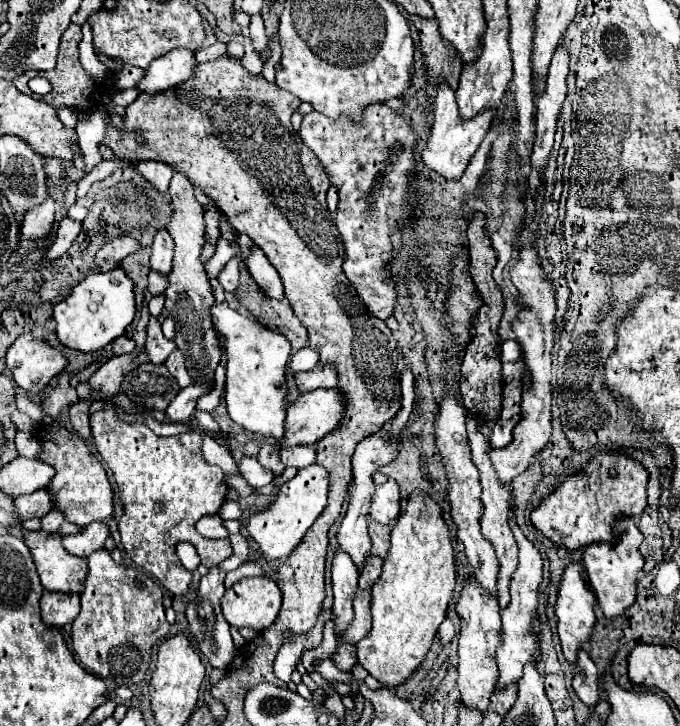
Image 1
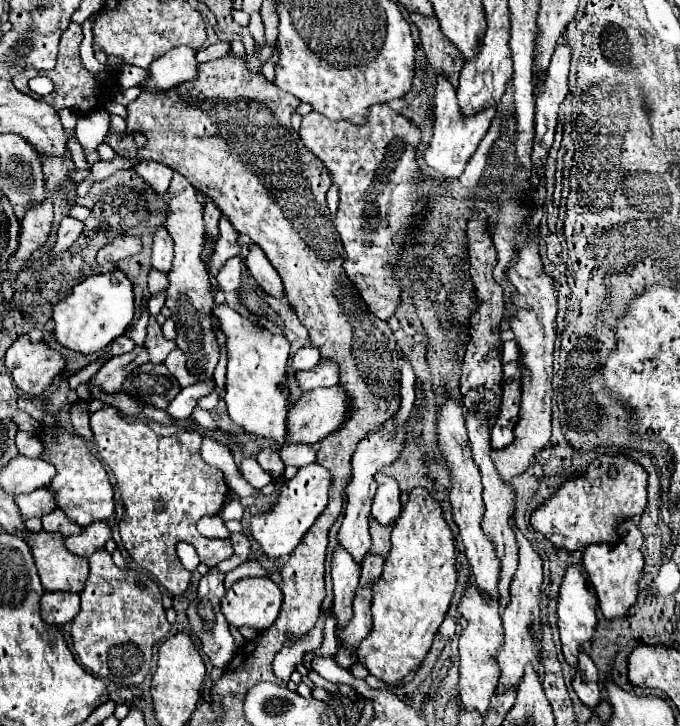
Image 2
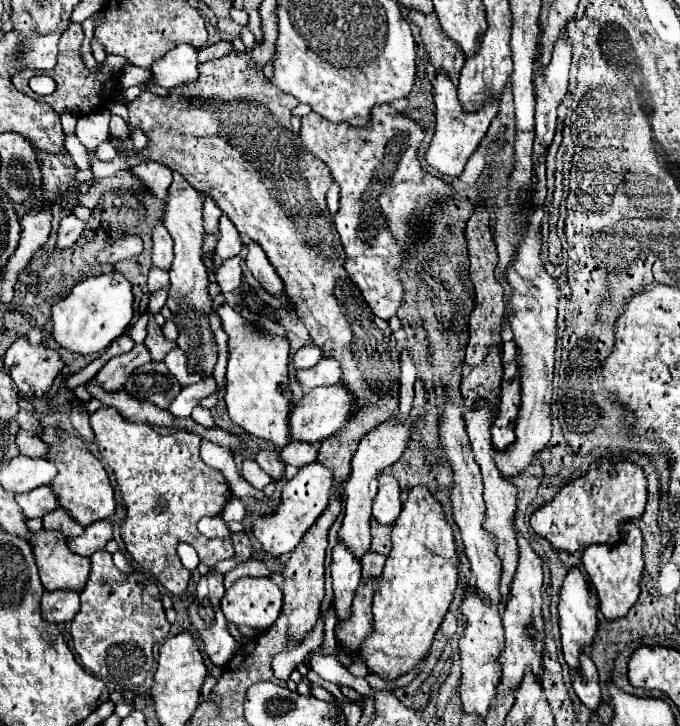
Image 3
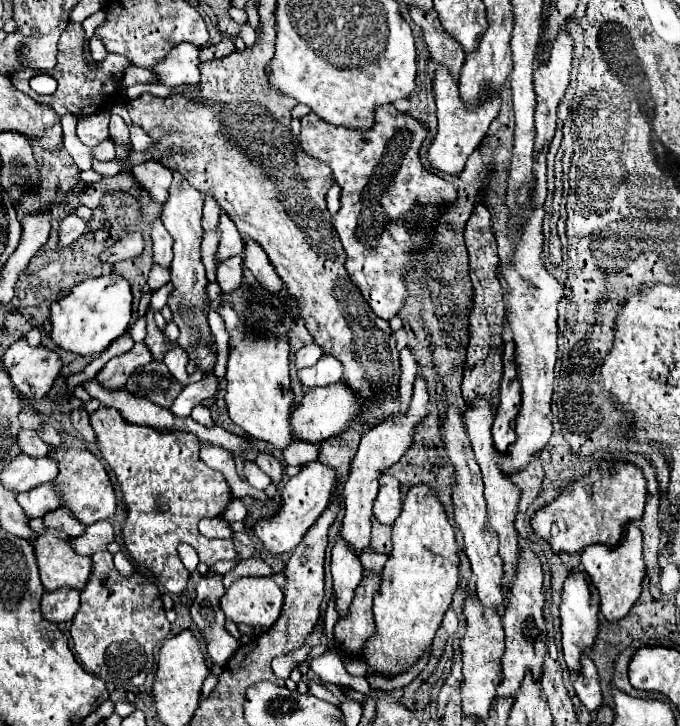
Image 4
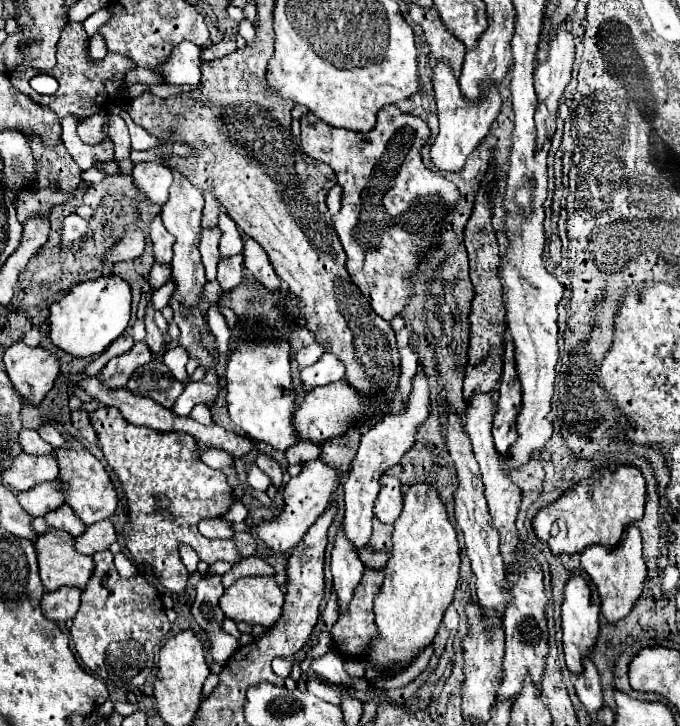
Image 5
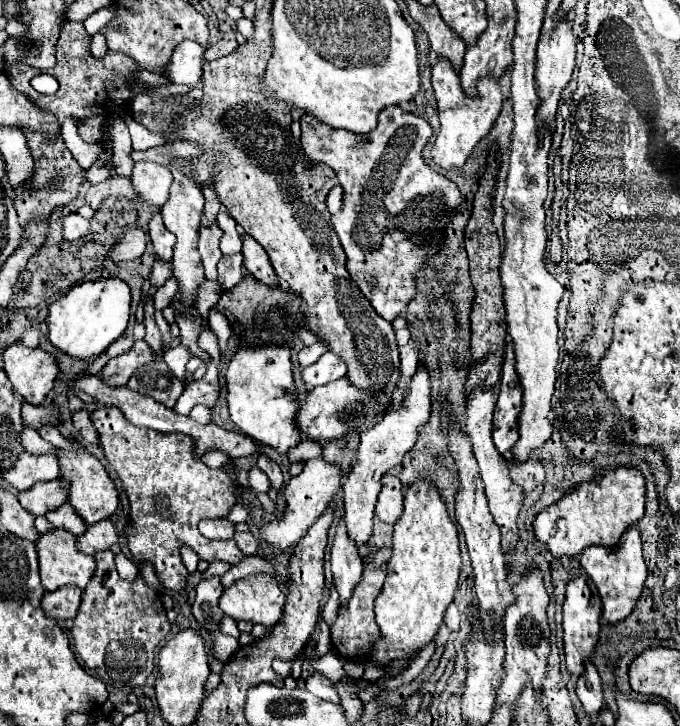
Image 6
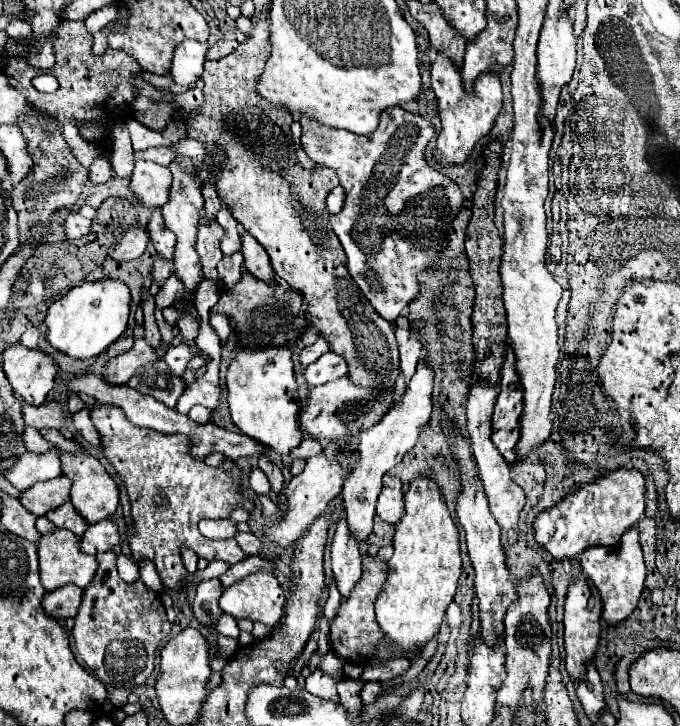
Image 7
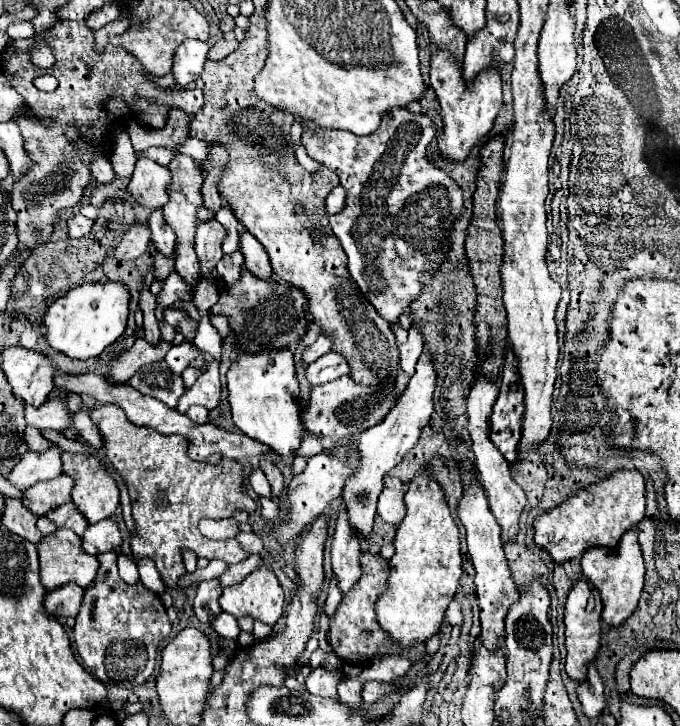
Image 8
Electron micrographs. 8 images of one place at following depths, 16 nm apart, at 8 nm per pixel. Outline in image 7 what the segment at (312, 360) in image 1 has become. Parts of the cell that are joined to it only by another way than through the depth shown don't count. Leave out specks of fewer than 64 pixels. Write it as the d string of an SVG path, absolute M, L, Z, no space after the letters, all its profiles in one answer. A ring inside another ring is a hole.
M320 338L318 342L314 342L312 346L306 346L302 352L300 352L300 364L302 366L308 366L312 362L316 362L322 354L326 354L330 348L330 342L326 338Z

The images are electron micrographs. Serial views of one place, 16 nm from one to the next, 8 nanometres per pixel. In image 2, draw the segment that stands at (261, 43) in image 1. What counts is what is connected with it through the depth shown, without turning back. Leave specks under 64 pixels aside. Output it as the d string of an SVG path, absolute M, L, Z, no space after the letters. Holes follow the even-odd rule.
M254 12L254 14L250 16L250 26L248 26L248 30L250 30L250 34L252 34L254 48L258 48L258 46L262 46L262 44L266 42L266 38L264 38L264 24L262 24L262 18L260 18L258 12Z

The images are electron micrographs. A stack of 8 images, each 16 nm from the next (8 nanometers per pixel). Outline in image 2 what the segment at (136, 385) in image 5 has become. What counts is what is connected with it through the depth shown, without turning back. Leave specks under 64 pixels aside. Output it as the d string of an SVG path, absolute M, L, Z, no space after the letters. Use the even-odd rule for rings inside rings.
M146 362L126 376L122 392L126 392L136 402L166 410L174 396L180 392L180 386L164 364Z

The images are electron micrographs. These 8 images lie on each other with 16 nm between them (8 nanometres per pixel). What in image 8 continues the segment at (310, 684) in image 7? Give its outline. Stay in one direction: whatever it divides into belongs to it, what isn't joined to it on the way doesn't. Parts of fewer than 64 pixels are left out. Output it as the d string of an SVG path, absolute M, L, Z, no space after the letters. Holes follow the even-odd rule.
M314 668L312 674L306 678L306 690L318 694L322 698L336 698L336 684L342 680L340 674L330 674L322 668Z

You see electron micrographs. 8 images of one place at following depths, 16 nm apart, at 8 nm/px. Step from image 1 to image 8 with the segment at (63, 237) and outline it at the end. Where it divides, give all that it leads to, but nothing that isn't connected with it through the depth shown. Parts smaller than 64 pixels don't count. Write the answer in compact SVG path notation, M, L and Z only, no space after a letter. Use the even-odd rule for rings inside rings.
M72 214L66 220L66 228L68 228L68 238L82 238L86 234L92 232L92 224L94 220L84 218L82 214Z

